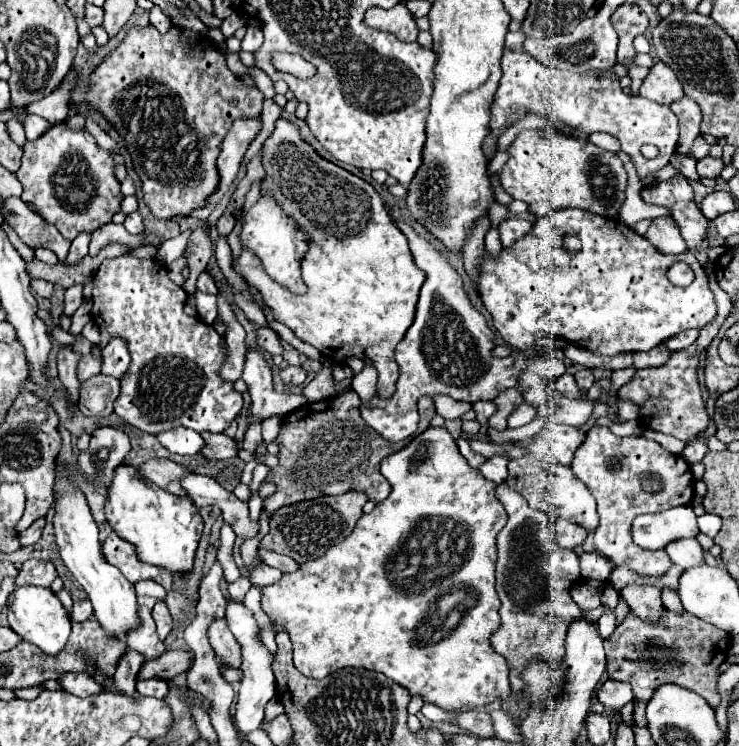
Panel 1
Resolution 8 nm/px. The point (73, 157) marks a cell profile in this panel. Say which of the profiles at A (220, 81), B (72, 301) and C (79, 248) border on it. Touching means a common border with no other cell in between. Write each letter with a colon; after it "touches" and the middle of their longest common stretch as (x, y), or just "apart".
A: apart
B: apart
C: touches (81, 233)

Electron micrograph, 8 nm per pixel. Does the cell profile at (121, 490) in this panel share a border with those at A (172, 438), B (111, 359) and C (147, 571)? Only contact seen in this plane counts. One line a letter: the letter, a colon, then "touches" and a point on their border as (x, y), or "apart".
A: apart
B: apart
C: touches (135, 551)

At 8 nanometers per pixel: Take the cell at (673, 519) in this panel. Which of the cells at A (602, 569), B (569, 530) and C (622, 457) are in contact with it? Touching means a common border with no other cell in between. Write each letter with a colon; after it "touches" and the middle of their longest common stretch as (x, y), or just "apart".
A: apart
B: apart
C: touches (647, 513)

